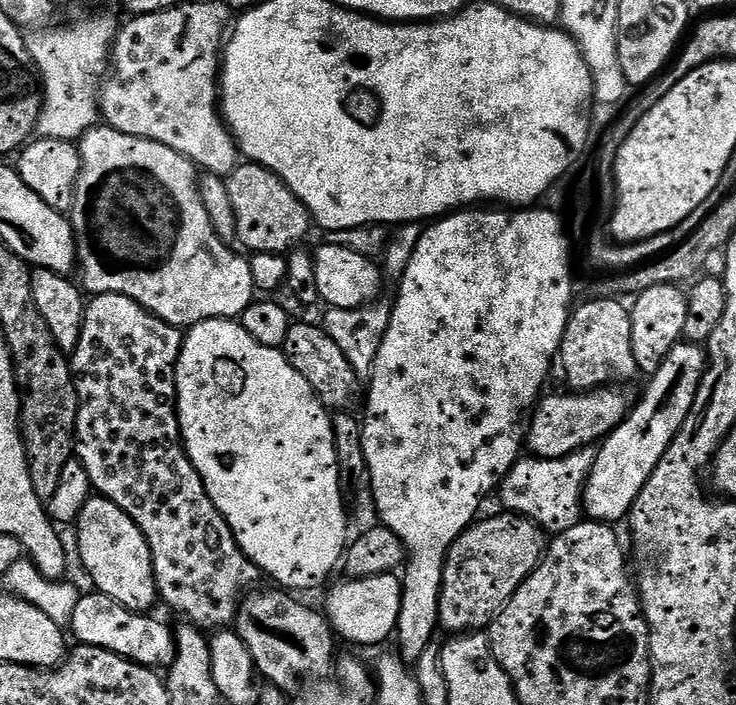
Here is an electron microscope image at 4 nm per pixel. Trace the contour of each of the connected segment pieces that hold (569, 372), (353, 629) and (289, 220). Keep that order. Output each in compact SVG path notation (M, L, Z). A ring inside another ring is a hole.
M591 298L573 307L560 343L558 364L564 367L572 392L593 392L596 388L620 386L623 380L637 375L634 346L630 346L631 311L616 298Z
M395 571L379 572L373 576L358 576L345 579L345 584L340 584L328 596L326 615L333 633L340 636L348 644L357 644L360 648L372 648L375 644L384 644L393 639L398 626L398 614L402 614L402 590L404 589L401 577Z
M241 163L227 177L230 206L234 206L236 240L248 247L249 253L278 252L287 254L301 243L308 232L308 208L284 185L276 173L261 164Z

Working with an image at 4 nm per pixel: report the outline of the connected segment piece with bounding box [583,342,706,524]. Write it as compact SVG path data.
M681 342L674 346L674 350L670 350L670 354L663 360L662 366L660 366L655 374L647 381L648 386L640 400L640 404L637 407L635 405L629 411L629 414L625 417L623 423L621 423L611 435L605 437L597 449L593 468L583 490L583 513L589 519L596 520L600 523L618 524L618 521L621 523L627 517L628 513L631 512L632 506L638 498L638 494L641 493L642 488L650 478L650 474L652 474L657 468L657 464L661 461L663 454L669 449L670 442L672 442L673 438L677 436L678 430L681 429L682 423L685 422L686 415L689 414L690 408L693 406L694 398L697 396L698 386L700 385L701 378L704 376L705 367L706 352L701 345Z

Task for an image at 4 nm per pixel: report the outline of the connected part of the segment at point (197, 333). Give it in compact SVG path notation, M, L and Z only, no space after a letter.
M204 320L201 324L193 324L187 329L180 360L176 363L176 410L180 414L180 439L190 462L196 468L196 473L202 478L206 494L230 526L246 558L254 562L254 566L259 568L265 577L272 579L269 581L275 582L284 590L316 588L336 567L341 567L344 553L350 543L350 535L348 536L348 516L344 513L345 493L340 487L334 450L332 416L329 409L317 398L310 382L306 382L306 378L302 378L302 374L298 374L298 370L290 366L280 348L262 346L254 338L250 338L243 324L236 320Z

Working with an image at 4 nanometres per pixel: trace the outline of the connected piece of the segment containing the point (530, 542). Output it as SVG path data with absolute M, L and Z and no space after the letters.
M501 511L501 516L488 516L477 519L453 542L444 560L442 574L442 590L438 602L440 615L439 627L448 634L476 634L487 629L496 619L496 615L510 602L512 595L522 586L526 578L540 564L546 547L546 533L532 520L525 516L513 515L511 512Z

